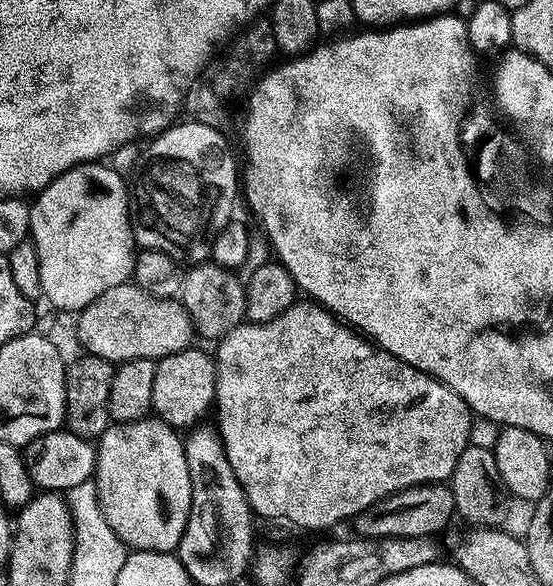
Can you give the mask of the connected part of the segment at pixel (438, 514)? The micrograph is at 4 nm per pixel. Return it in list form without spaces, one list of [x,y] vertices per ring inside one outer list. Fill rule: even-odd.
[[[425,484],[410,486],[407,490],[400,490],[389,498],[383,498],[381,502],[375,502],[351,519],[350,527],[352,526],[351,533],[358,538],[432,538],[439,530],[447,528],[451,518],[456,517],[451,485]]]

